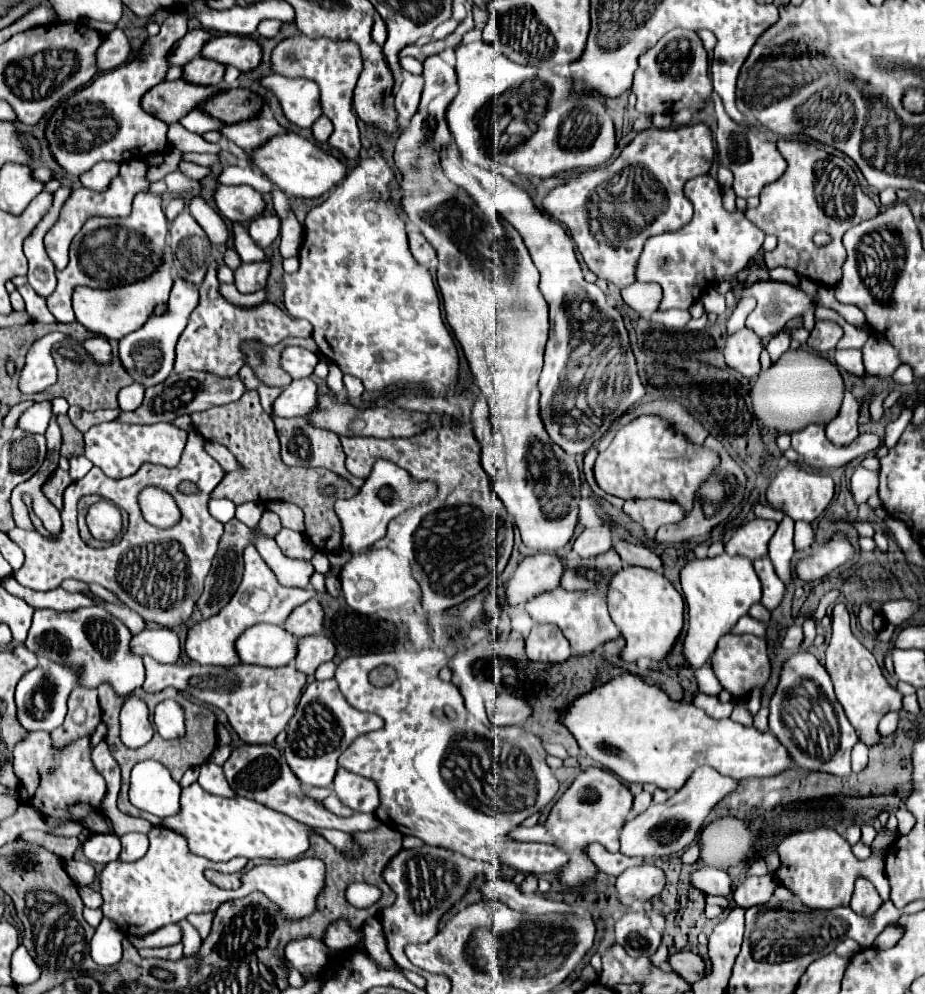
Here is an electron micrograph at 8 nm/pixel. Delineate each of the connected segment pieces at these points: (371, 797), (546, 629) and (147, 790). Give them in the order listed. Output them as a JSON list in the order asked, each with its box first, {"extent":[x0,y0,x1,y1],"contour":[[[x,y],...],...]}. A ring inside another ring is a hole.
[{"extent":[333,769,379,813],"contour":[[[339,769],[333,781],[333,789],[343,805],[359,813],[375,813],[379,807],[379,789],[373,779],[355,775],[347,769]]]},{"extent":[527,625,571,663],"contour":[[[533,625],[527,635],[527,657],[529,661],[563,663],[569,657],[571,645],[555,625]]]},{"extent":[129,761,179,817],"contour":[[[141,761],[133,767],[131,771],[131,783],[129,783],[129,801],[143,809],[149,811],[157,817],[167,817],[173,815],[179,809],[179,783],[175,783],[169,775],[169,771],[159,763],[159,761]]]}]

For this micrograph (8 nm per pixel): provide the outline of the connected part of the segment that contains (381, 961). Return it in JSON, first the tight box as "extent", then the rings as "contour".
{"extent":[363,919,400,969],"contour":[[[369,919],[363,925],[363,933],[365,933],[365,949],[369,951],[371,959],[377,963],[377,967],[381,969],[400,969],[395,965],[391,953],[387,951],[387,939],[383,935],[381,925],[377,923],[377,919]]]}

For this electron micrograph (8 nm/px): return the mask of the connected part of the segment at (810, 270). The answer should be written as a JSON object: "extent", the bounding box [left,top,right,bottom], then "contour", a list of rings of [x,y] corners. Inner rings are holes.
{"extent":[745,139,879,285],"contour":[[[779,139],[777,149],[789,163],[785,173],[763,189],[757,209],[745,211],[745,217],[763,233],[777,237],[777,247],[754,258],[757,268],[753,270],[753,276],[747,279],[769,279],[768,269],[783,265],[793,269],[797,275],[813,279],[815,283],[835,285],[841,279],[841,265],[845,261],[845,247],[841,243],[843,233],[855,223],[877,217],[879,207],[863,193],[861,185],[855,179],[853,167],[849,171],[847,165],[847,169],[843,171],[843,167],[837,165],[841,171],[831,173],[833,169],[829,169],[829,173],[825,173],[821,165],[823,161],[829,161],[829,157],[825,151],[815,151],[815,143]],[[815,231],[829,231],[833,235],[833,241],[827,247],[817,247],[811,239]]]}

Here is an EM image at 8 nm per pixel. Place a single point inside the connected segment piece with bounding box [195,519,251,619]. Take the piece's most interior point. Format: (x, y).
(222, 582)

